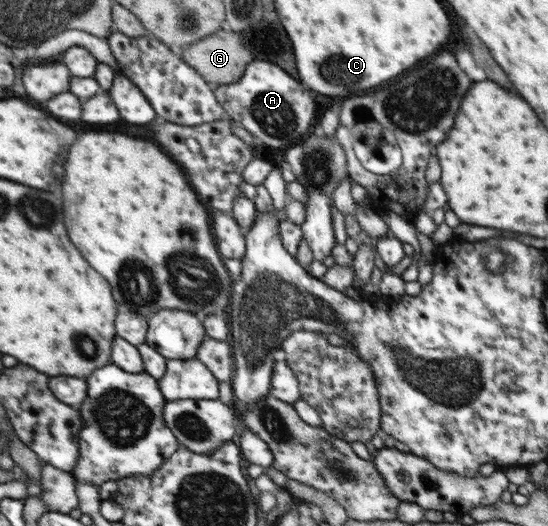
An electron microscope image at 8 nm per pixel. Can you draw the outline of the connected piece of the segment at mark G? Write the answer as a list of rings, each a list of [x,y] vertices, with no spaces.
[[[215,32],[182,49],[183,60],[212,86],[239,81],[253,60],[237,32]]]

